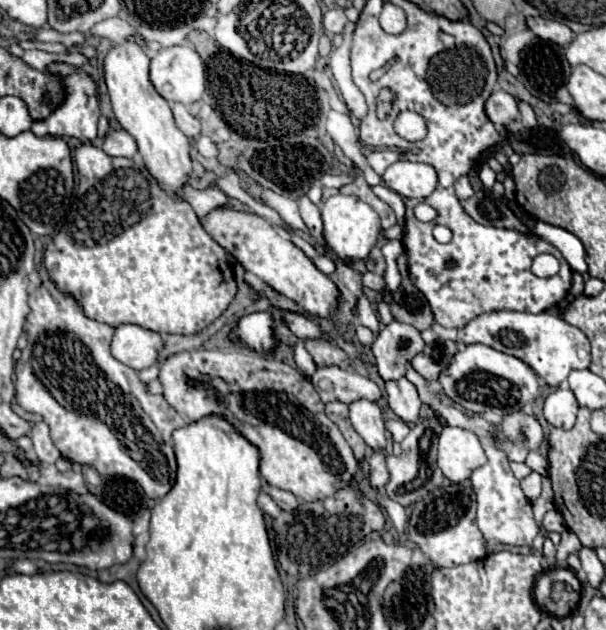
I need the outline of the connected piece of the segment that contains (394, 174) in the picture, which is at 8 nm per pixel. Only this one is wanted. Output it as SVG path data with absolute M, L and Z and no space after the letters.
M399 160L385 170L383 182L405 198L427 198L437 186L437 172L429 164Z

